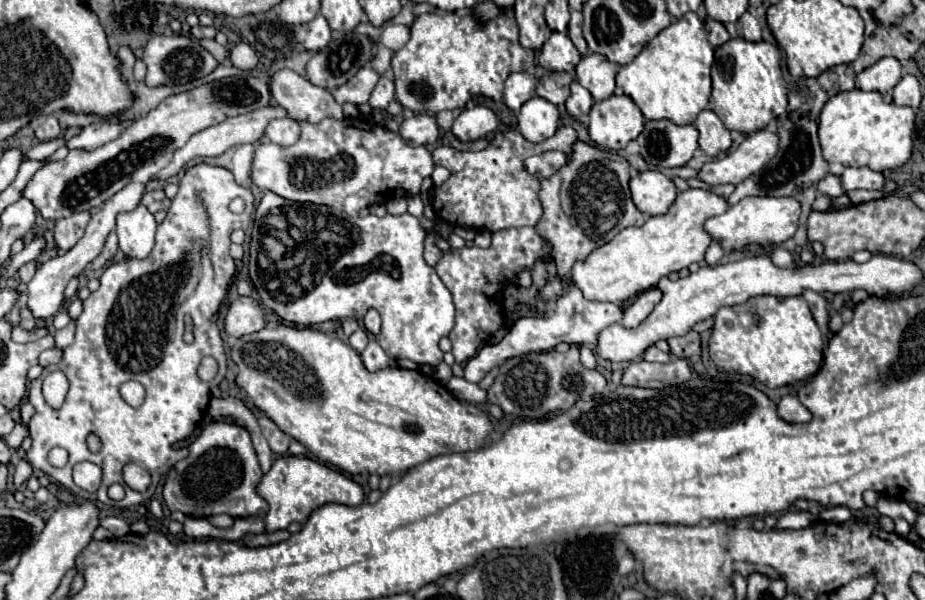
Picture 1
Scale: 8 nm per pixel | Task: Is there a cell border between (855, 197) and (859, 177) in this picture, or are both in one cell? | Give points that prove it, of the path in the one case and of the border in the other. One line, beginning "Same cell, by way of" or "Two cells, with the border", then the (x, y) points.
Two cells, with the border (846, 191), (853, 191), (856, 189), (882, 191)

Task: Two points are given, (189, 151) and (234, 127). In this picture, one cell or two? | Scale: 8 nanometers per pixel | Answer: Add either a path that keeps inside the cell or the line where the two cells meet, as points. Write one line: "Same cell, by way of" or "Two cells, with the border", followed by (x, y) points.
Same cell, by way of (215, 144)

